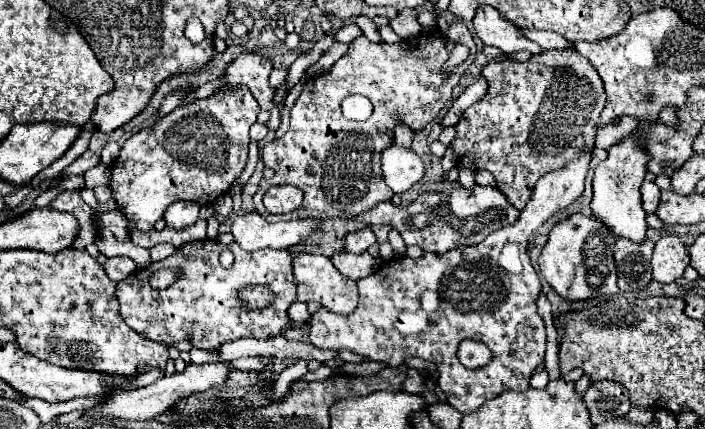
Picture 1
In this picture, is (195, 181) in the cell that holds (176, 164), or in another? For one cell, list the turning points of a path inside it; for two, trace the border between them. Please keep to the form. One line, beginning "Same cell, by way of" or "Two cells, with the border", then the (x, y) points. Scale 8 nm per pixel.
Same cell, by way of (182, 176)

